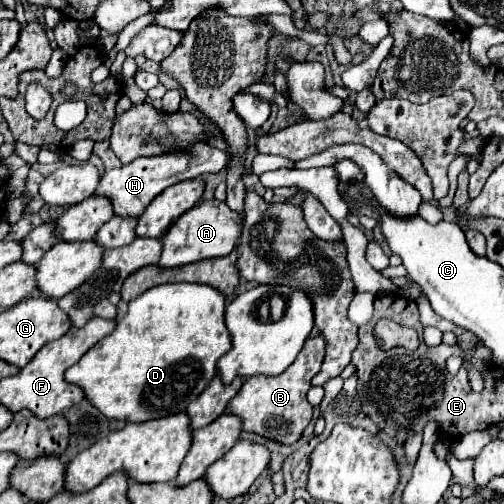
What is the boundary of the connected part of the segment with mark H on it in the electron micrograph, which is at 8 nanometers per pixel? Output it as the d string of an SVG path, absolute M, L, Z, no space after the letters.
M100 141L93 148L93 153L98 155L104 163L104 175L100 177L100 185L94 195L106 197L112 203L114 215L118 217L140 217L142 211L148 207L148 203L160 195L166 187L194 179L204 173L220 173L226 167L228 153L208 145L208 143L196 143L190 153L168 153L160 157L140 157L128 165L122 165L116 155L112 155L108 141Z

